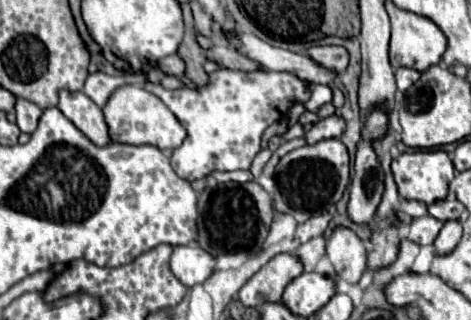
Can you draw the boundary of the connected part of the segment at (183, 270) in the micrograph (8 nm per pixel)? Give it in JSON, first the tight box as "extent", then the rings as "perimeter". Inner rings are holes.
{"extent":[170,245,214,287],"perimeter":[[[178,245],[170,257],[170,271],[186,287],[206,281],[206,275],[214,271],[214,257],[206,255],[198,245]]]}

